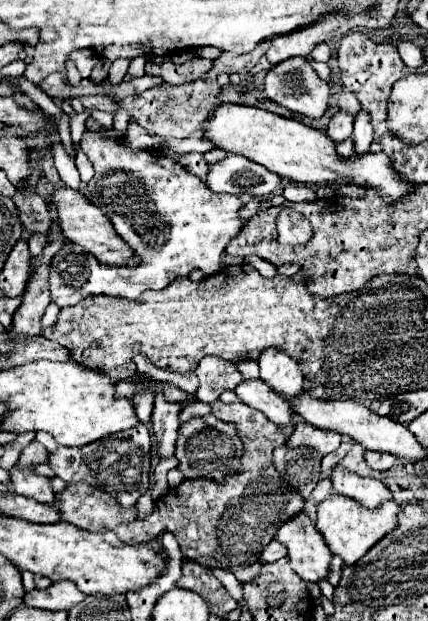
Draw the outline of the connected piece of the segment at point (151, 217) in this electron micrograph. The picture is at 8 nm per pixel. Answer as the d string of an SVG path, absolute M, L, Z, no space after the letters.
M89 131L83 133L79 147L95 167L95 177L87 183L87 197L93 201L93 205L105 211L105 205L109 205L109 201L125 201L125 207L129 207L125 209L125 213L121 213L115 227L141 257L139 277L143 277L143 291L147 291L145 281L149 281L149 289L165 289L177 277L189 277L193 269L201 269L205 275L221 271L221 255L225 247L245 227L245 221L241 221L239 217L239 209L243 207L243 203L237 195L213 193L197 175L189 173L181 163L173 161L167 155L131 149L121 141L95 137Z

